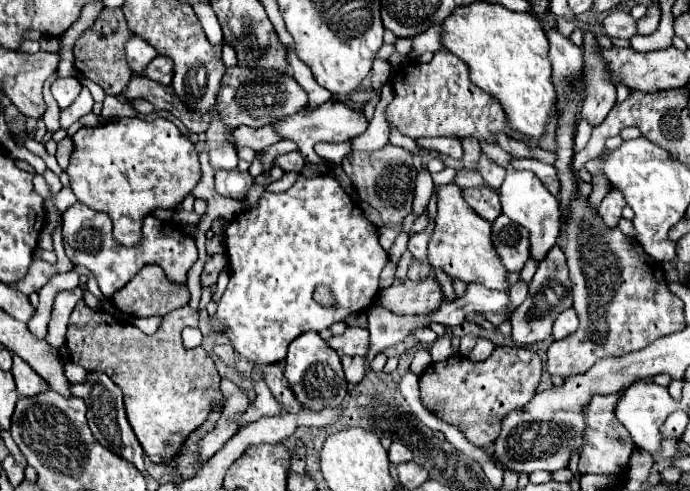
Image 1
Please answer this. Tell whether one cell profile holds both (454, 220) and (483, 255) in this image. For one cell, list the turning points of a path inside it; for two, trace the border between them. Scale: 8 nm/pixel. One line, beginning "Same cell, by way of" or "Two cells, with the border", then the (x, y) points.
Same cell, by way of (473, 236)

